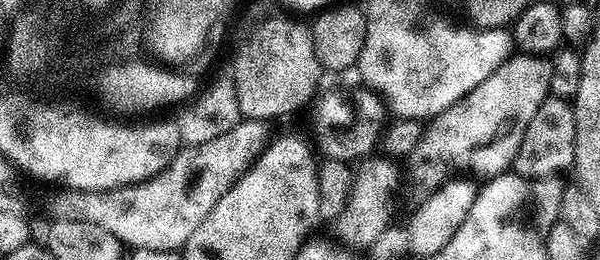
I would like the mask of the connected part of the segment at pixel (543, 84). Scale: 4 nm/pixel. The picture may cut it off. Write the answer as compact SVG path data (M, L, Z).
M515 53L488 80L476 84L468 96L429 119L420 144L408 156L415 180L433 188L447 181L451 172L483 174L486 180L507 173L514 165L516 152L520 152L520 140L524 140L532 116L550 94L553 71L549 57Z

